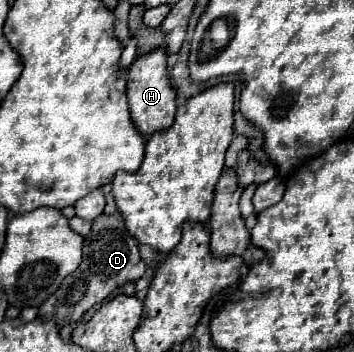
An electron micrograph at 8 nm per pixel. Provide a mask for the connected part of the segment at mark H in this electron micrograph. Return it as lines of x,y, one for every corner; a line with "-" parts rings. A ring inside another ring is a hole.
158,47
146,55
138,55
128,69
128,103
132,109
132,121
146,137
154,131
168,129
176,113
176,89
168,77
166,55
166,47

